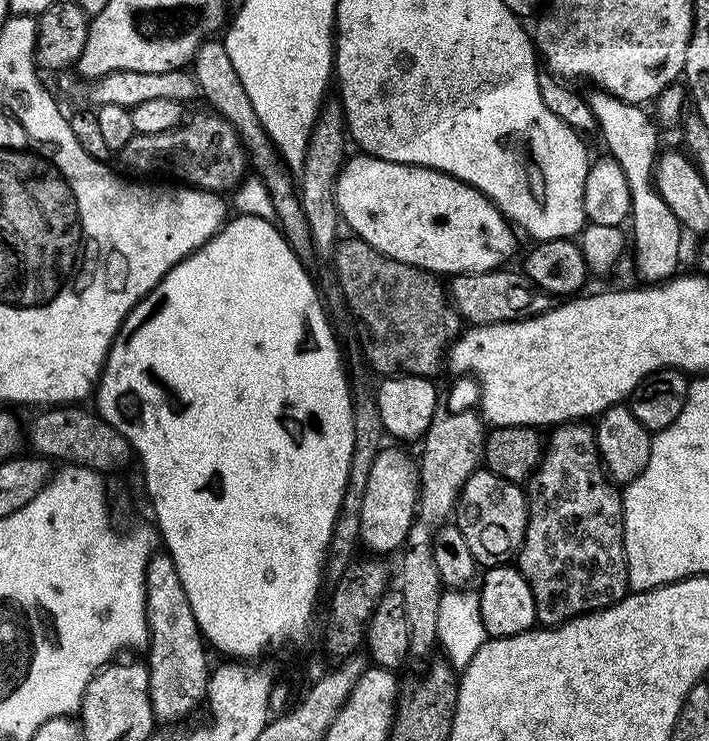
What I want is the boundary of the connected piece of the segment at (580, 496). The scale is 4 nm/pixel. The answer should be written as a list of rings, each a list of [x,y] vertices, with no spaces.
[[[552,426],[546,432],[546,447],[540,464],[534,474],[526,481],[528,498],[528,525],[524,541],[518,553],[518,567],[530,586],[530,594],[534,594],[536,619],[541,625],[555,626],[573,620],[575,616],[584,616],[587,612],[595,612],[597,608],[609,608],[629,595],[628,559],[624,549],[624,497],[621,489],[610,479],[604,464],[600,460],[600,451],[596,445],[596,430],[592,426]]]

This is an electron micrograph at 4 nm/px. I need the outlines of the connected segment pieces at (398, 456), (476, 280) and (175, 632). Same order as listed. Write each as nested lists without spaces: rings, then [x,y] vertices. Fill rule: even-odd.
[[[381,447],[374,458],[366,478],[366,490],[362,494],[360,540],[372,554],[403,549],[404,540],[410,534],[410,526],[416,519],[416,505],[420,499],[420,474],[417,461],[400,448]]]
[[[493,270],[490,272],[465,272],[456,274],[450,280],[450,295],[452,305],[461,321],[469,325],[501,324],[507,320],[529,320],[549,312],[554,307],[554,300],[549,293],[528,288],[529,277],[523,271],[504,272],[508,270]]]
[[[166,554],[151,556],[146,566],[146,618],[146,663],[152,715],[157,721],[178,720],[190,715],[199,704],[201,707],[207,697],[209,649],[194,618],[194,610],[190,610],[190,598],[186,598],[186,590],[182,590],[182,578],[178,578],[178,570]]]

